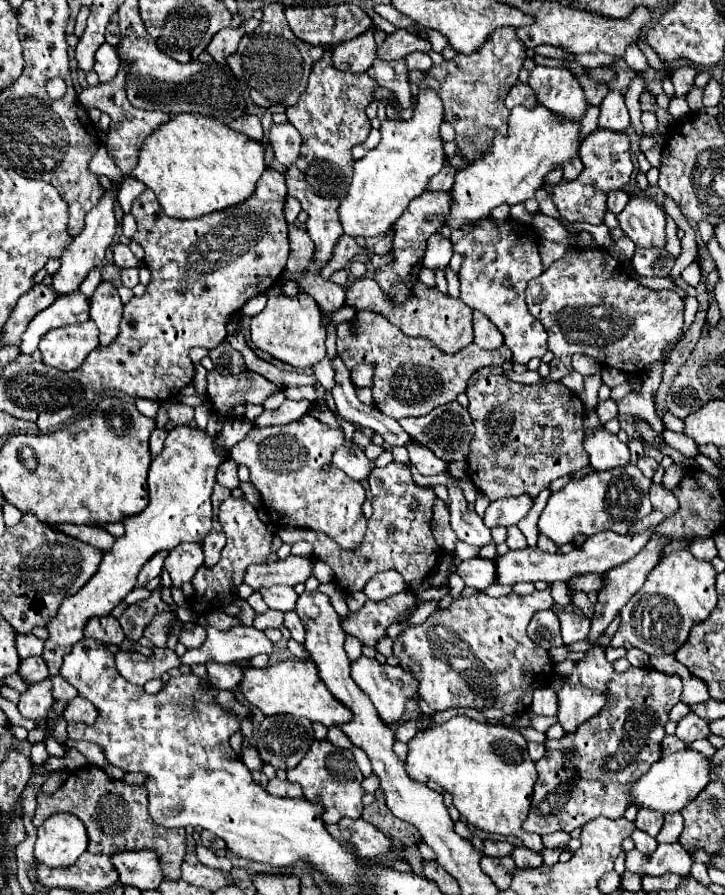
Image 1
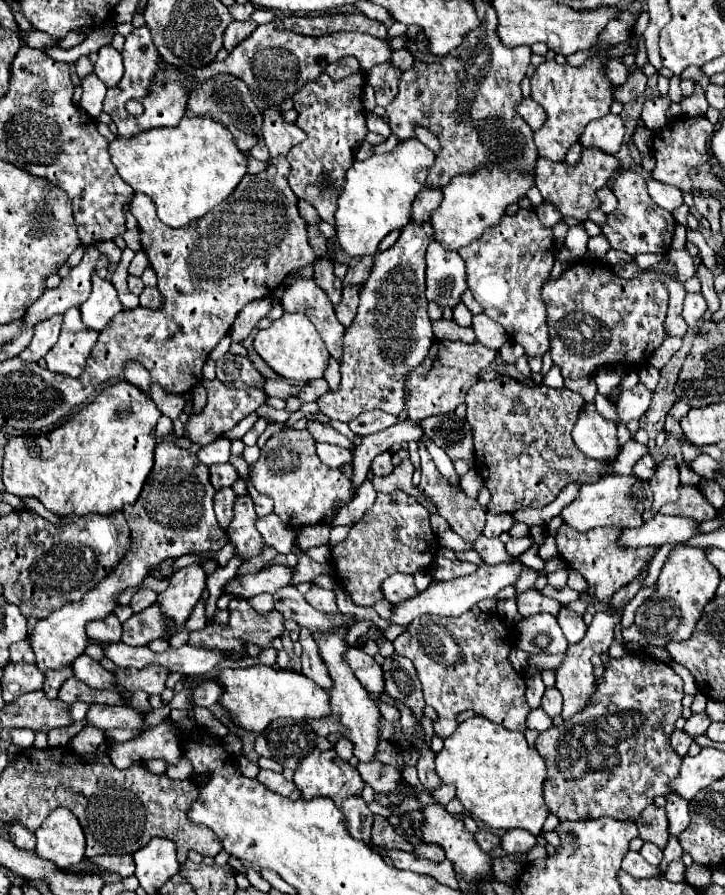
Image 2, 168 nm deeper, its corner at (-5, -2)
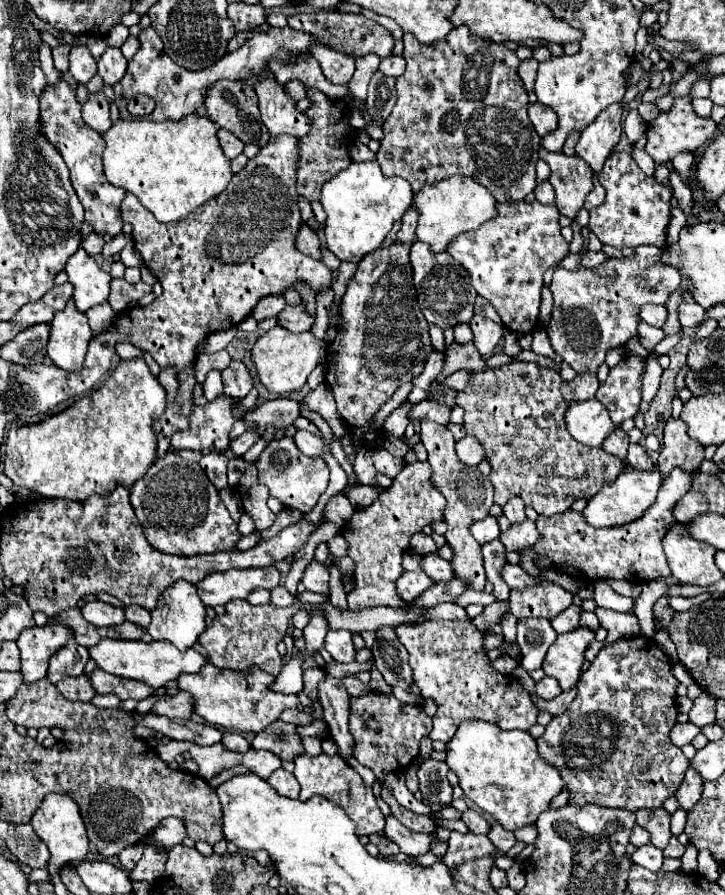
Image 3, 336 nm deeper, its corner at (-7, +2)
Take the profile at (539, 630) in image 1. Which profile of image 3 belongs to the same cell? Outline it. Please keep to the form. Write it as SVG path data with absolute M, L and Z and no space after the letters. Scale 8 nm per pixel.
M523 619L517 625L517 643L521 647L523 659L521 667L525 671L541 669L547 649L555 643L557 633L549 619Z

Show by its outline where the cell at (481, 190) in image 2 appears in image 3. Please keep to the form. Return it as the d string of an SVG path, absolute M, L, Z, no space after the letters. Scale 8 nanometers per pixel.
M461 175L447 177L435 185L425 185L419 193L415 193L413 205L421 213L417 239L429 243L433 253L445 251L447 245L453 241L453 237L457 237L459 233L475 231L479 229L479 225L491 221L497 209L497 201L495 197L491 197L491 191L487 187L479 185L479 181L475 181L473 177L461 177Z

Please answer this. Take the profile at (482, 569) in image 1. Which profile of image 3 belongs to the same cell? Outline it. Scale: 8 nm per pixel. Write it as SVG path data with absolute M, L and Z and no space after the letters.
M429 554L423 559L423 569L434 582L449 581L451 575L455 575L451 561L441 559L435 554Z

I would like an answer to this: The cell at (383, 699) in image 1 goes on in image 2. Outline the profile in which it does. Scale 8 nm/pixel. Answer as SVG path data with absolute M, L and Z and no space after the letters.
M349 647L349 651L345 653L345 661L347 661L347 665L351 665L351 669L353 669L355 677L359 679L359 683L367 691L381 697L381 691L385 689L385 681L383 681L381 667L373 661L373 657L363 653L361 647Z

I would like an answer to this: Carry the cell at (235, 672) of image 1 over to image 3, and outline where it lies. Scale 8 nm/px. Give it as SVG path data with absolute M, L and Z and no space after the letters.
M179 691L175 697L163 697L155 707L153 713L165 715L171 719L189 719L193 709L191 709L191 697L183 691Z

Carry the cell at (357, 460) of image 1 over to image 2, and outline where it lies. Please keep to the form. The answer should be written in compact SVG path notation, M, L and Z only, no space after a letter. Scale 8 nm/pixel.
M317 443L317 457L329 467L341 467L345 463L351 463L353 453L349 449L343 449L331 443Z

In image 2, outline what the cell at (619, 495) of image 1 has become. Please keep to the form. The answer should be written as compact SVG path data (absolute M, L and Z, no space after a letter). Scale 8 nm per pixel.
M607 475L597 483L583 485L577 499L561 511L563 521L579 531L589 531L593 527L641 527L643 511L653 503L653 491L647 481L641 481L633 475Z

